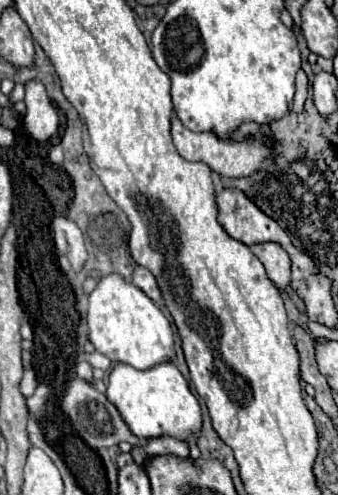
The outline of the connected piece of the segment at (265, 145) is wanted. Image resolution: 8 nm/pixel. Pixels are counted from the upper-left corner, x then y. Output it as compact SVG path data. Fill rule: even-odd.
M174 115L172 117L172 139L174 139L174 145L176 145L178 153L186 161L202 161L222 177L248 177L254 171L272 167L272 151L270 151L272 141L268 137L268 125L244 123L234 131L230 141L222 141L214 133L194 133L194 131L190 131Z

